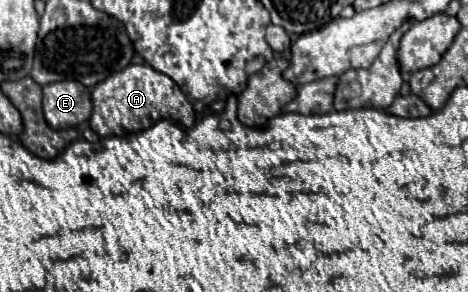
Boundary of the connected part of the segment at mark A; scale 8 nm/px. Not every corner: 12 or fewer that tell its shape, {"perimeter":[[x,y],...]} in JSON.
{"perimeter":[[128,65],[92,91],[100,137],[162,119],[194,125],[180,87],[150,65]]}

